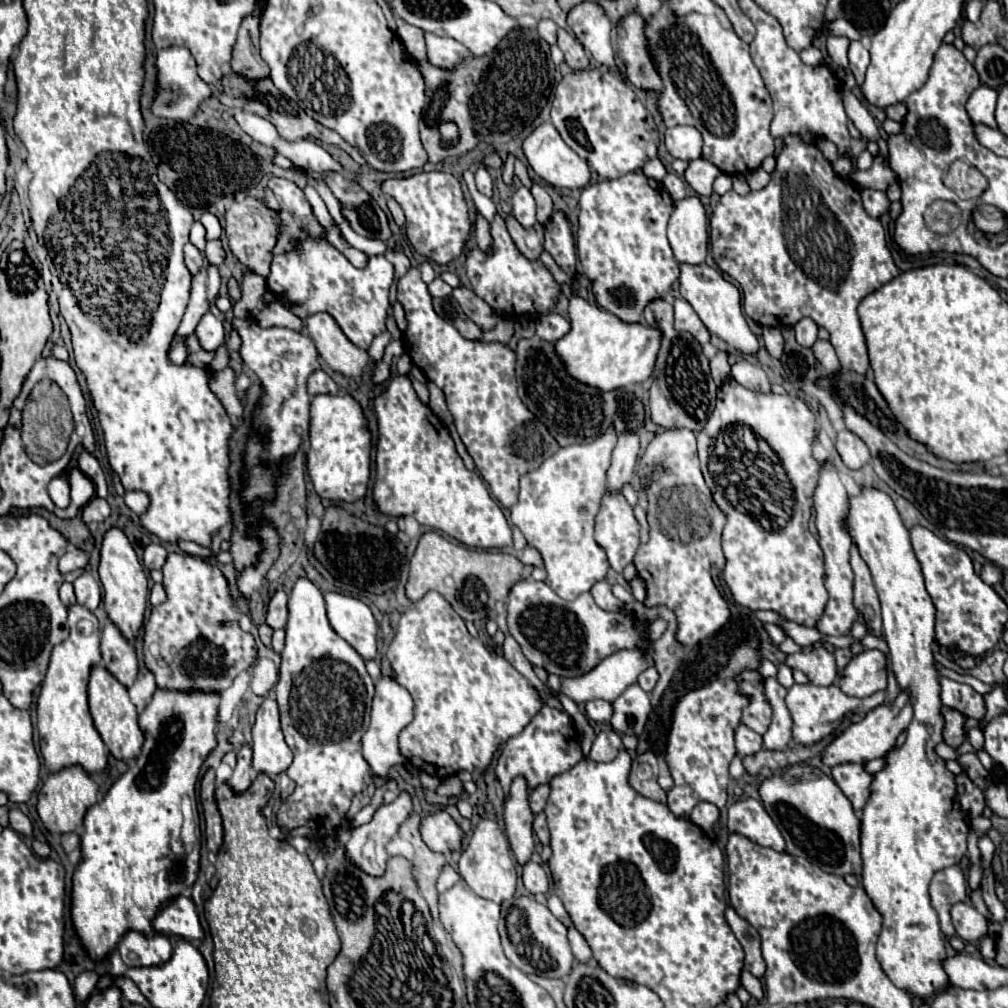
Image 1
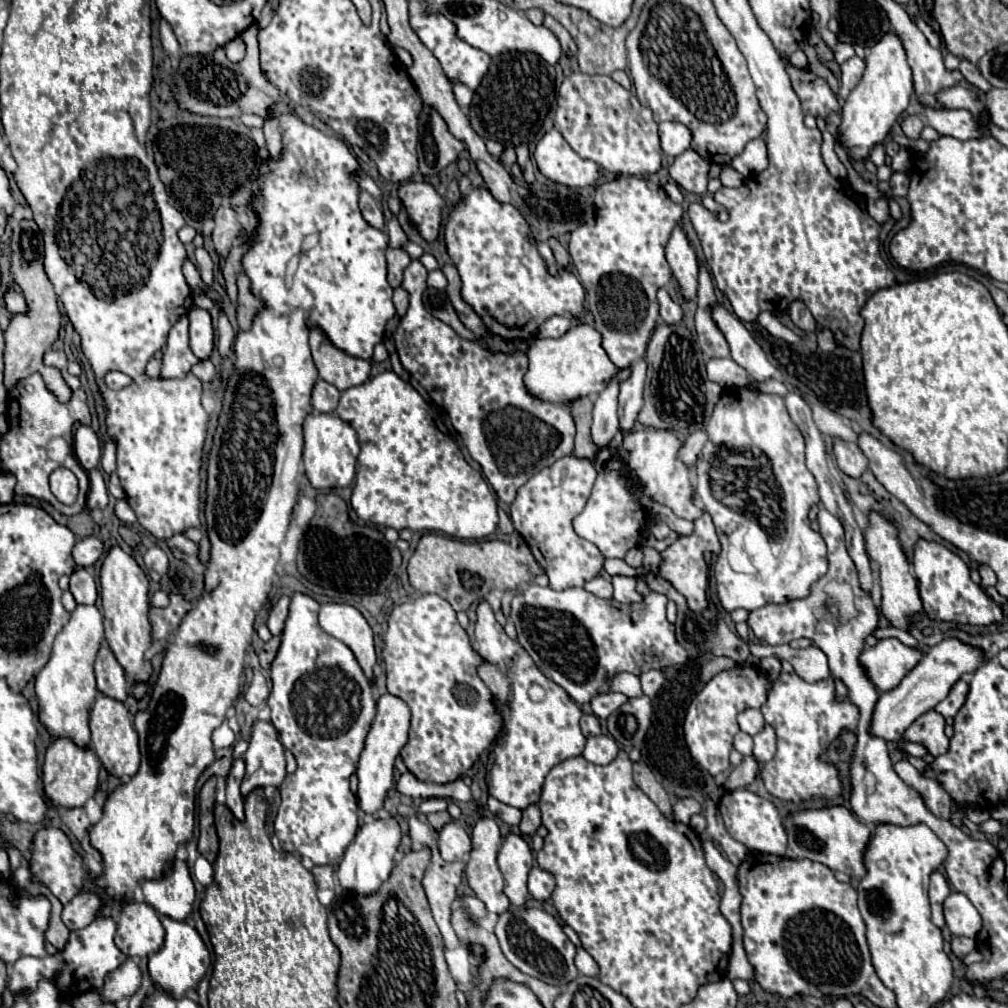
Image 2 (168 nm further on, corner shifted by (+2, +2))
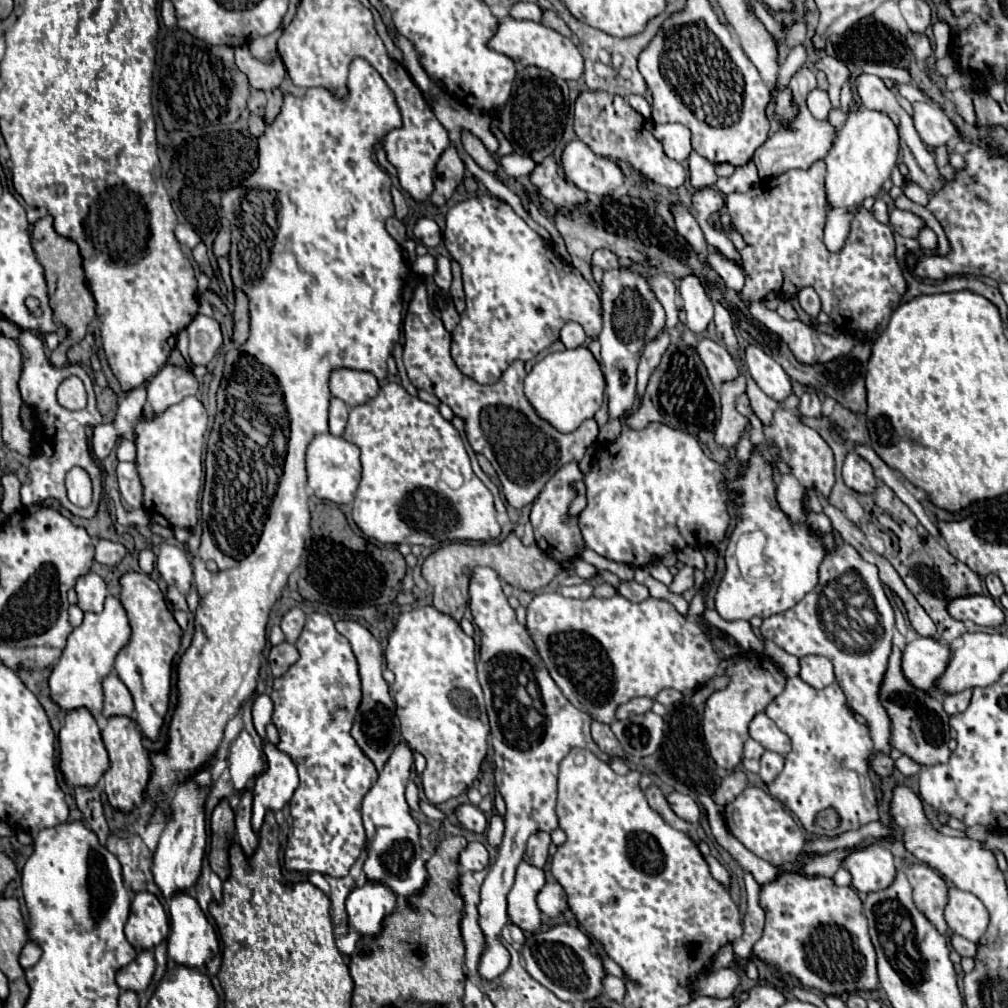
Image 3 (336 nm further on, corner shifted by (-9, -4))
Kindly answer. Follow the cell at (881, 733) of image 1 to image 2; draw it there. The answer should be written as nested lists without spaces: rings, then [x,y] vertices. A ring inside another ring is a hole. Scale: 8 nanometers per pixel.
[[[944,638],[940,644],[932,646],[930,652],[924,654],[920,664],[892,690],[880,694],[874,716],[872,716],[872,726],[870,732],[874,736],[880,736],[888,742],[900,740],[904,730],[924,712],[932,710],[940,700],[946,698],[948,690],[960,680],[964,674],[974,672],[982,662],[984,662],[984,652],[976,646],[970,646],[966,642],[960,642],[958,638]]]

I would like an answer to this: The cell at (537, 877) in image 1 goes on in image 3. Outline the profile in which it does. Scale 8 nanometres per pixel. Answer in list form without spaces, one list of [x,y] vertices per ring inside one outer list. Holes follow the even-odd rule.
[[[547,882],[537,896],[537,904],[543,914],[555,918],[567,908],[567,896],[559,882]]]

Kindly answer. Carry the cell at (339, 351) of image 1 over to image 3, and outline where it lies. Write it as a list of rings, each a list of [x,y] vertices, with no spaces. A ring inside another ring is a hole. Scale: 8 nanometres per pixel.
[[[337,368],[331,372],[329,388],[333,396],[341,398],[349,406],[357,406],[357,404],[365,404],[379,392],[379,382],[371,372]]]

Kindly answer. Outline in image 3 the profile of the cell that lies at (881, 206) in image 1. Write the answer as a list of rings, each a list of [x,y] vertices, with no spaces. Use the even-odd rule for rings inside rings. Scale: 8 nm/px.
[[[897,208],[889,214],[889,224],[891,224],[893,232],[897,232],[901,236],[909,236],[909,238],[915,238],[919,228],[925,226],[925,222],[919,216],[915,216],[913,212],[897,210]]]

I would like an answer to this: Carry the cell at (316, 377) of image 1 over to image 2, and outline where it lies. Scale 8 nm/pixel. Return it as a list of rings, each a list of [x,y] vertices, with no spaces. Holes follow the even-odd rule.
[[[324,380],[316,382],[316,386],[312,390],[312,406],[314,406],[314,410],[330,414],[330,412],[336,410],[338,398],[340,398],[340,392],[332,384],[328,384]]]

